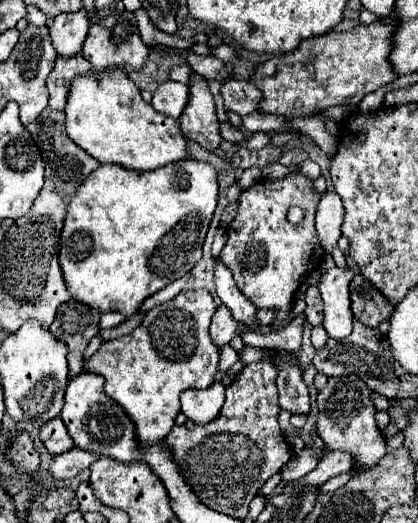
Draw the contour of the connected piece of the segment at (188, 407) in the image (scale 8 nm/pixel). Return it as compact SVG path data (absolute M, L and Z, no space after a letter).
M215 382L207 390L185 390L181 394L183 414L195 424L207 424L219 416L225 402L225 384Z

